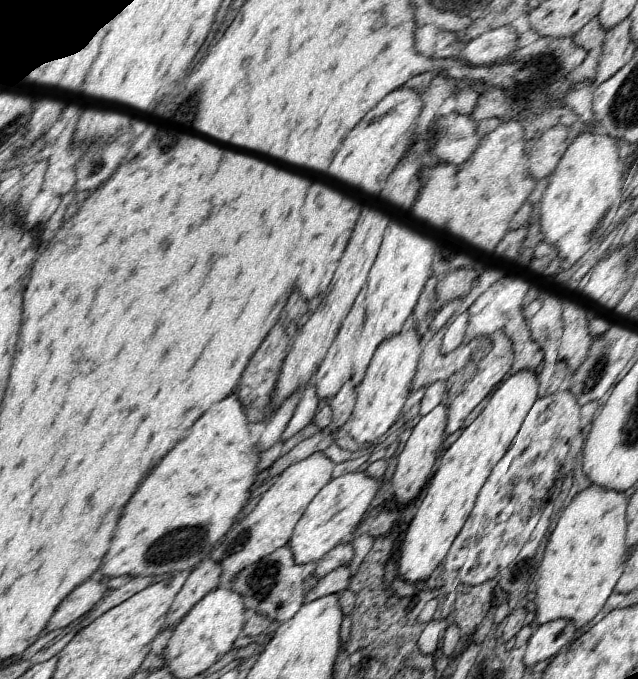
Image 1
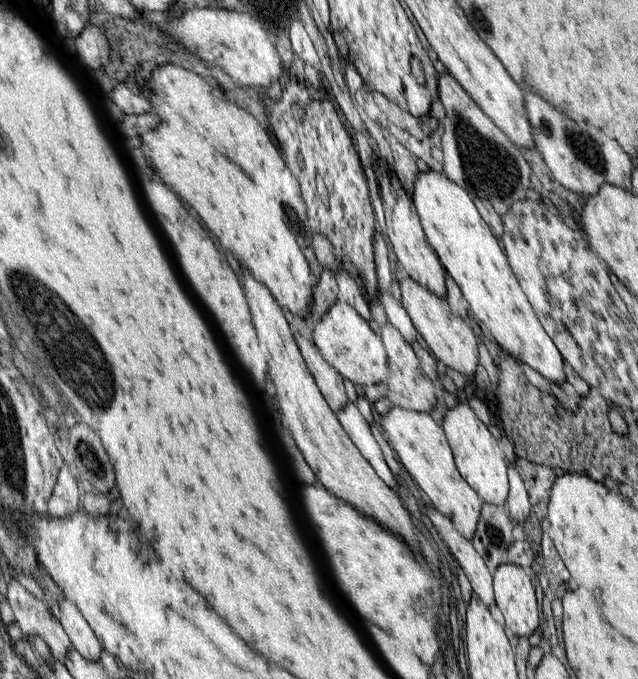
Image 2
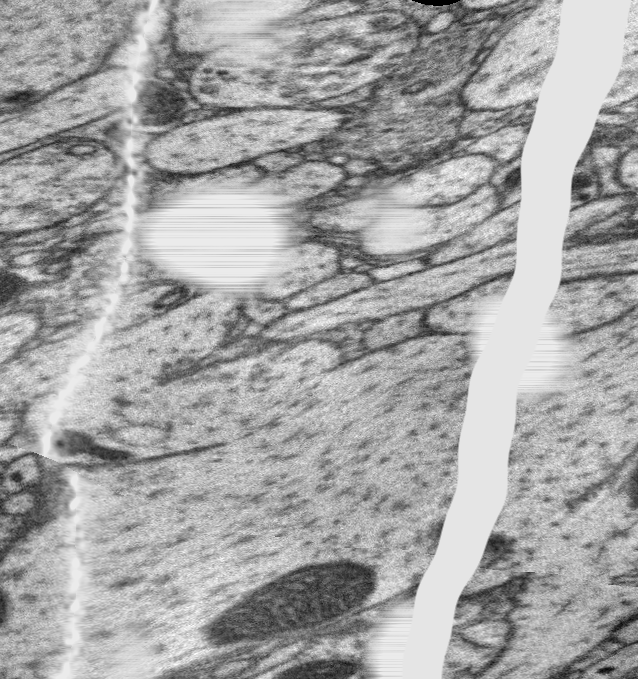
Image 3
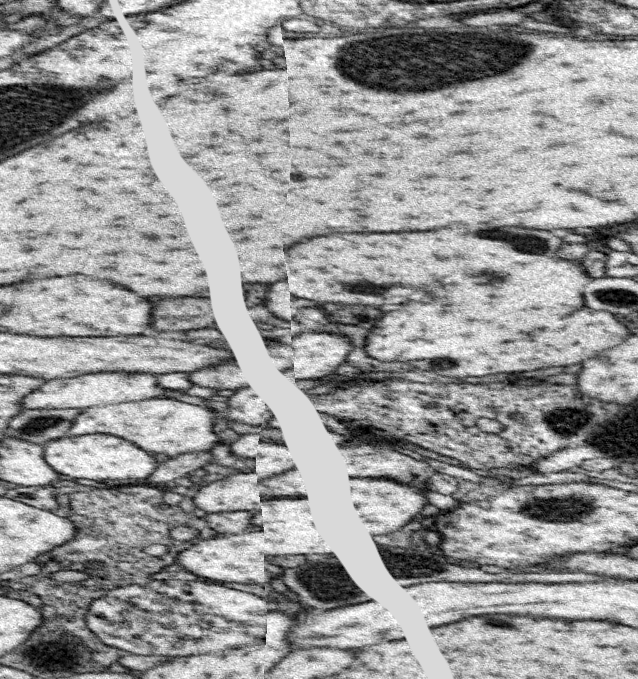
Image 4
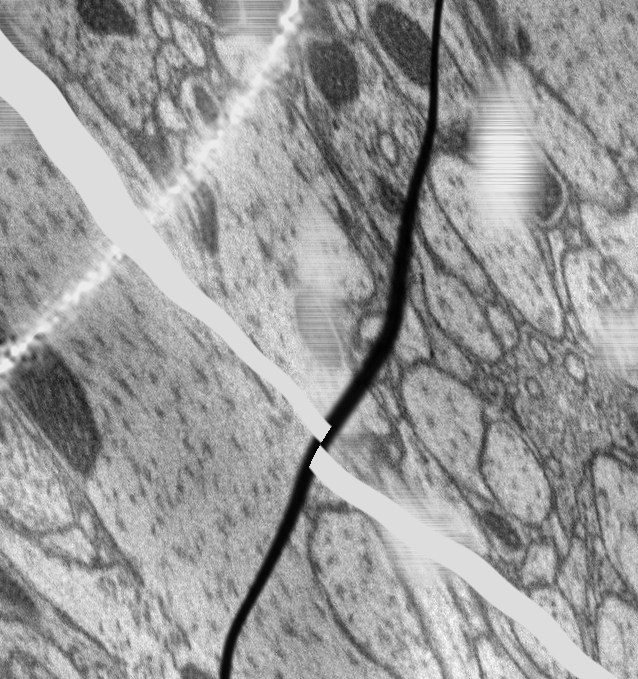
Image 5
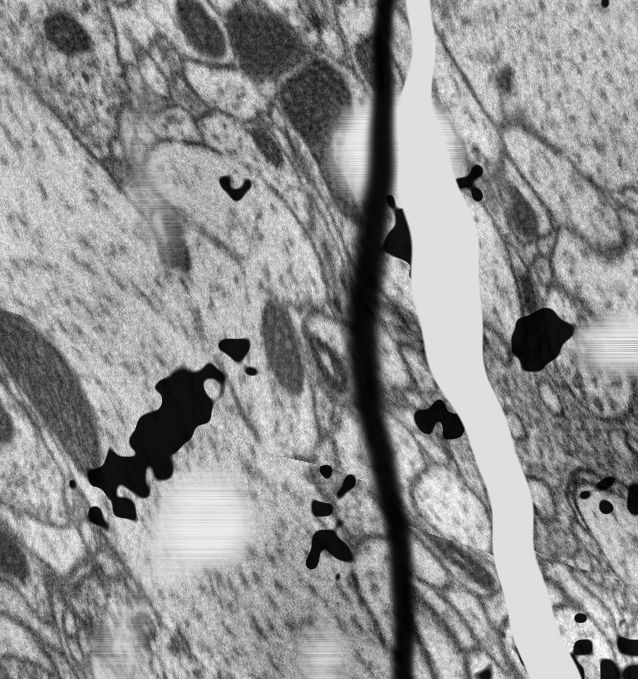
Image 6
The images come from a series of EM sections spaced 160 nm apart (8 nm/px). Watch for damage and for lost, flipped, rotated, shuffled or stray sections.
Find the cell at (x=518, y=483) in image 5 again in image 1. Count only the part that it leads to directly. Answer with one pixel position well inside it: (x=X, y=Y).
(x=332, y=514)

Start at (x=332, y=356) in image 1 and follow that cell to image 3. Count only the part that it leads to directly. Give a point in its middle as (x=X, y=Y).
(x=346, y=283)

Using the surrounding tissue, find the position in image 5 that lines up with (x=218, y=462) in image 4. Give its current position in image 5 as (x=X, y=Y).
(x=443, y=347)

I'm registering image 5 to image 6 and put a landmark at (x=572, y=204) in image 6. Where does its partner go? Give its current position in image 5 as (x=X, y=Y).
(x=601, y=194)

